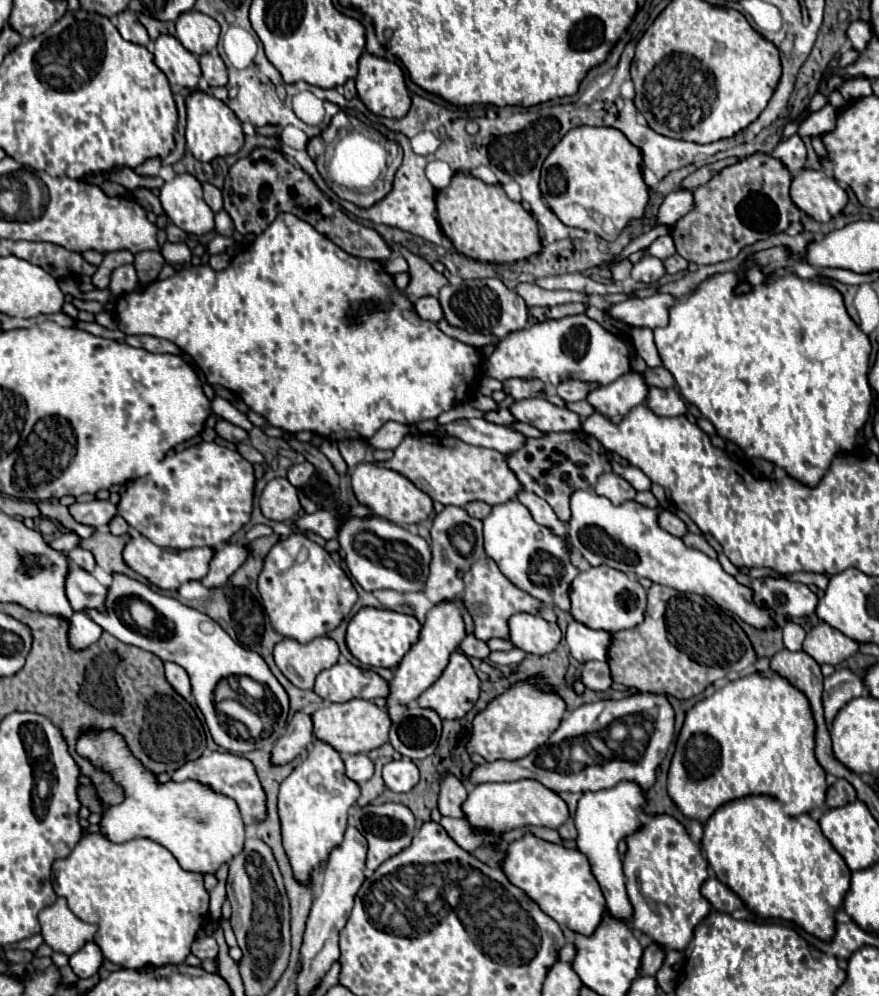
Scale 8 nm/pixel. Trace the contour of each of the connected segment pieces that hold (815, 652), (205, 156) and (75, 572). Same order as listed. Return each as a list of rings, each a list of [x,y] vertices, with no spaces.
[[[819,623],[807,633],[803,651],[809,653],[819,665],[839,665],[847,659],[847,637],[841,631],[835,631],[829,623]]]
[[[193,93],[187,97],[187,149],[193,153],[195,159],[201,163],[209,163],[215,157],[227,157],[237,153],[243,147],[243,131],[241,123],[235,117],[235,113],[219,99],[205,95],[205,93]]]
[[[73,567],[67,577],[67,599],[73,607],[73,611],[85,613],[87,609],[97,609],[107,613],[105,601],[107,601],[107,587],[103,587],[91,573]]]

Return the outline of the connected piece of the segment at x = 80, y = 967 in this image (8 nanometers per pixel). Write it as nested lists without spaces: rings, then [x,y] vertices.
[[[89,941],[89,943],[85,943],[83,949],[79,949],[77,953],[73,953],[69,957],[69,967],[73,969],[73,973],[77,977],[87,979],[99,971],[101,961],[103,961],[103,953],[99,951],[99,947],[93,941]]]

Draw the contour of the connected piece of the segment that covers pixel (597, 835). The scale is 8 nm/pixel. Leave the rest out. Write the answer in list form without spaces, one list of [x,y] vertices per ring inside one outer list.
[[[623,781],[607,791],[583,793],[577,805],[577,813],[575,813],[575,827],[579,831],[577,849],[583,855],[587,855],[587,861],[591,863],[591,873],[595,875],[603,891],[603,897],[607,901],[607,909],[613,917],[619,917],[619,919],[629,919],[631,903],[625,893],[625,875],[623,875],[621,857],[617,853],[617,845],[621,839],[625,839],[627,835],[643,827],[641,815],[643,815],[645,805],[647,805],[647,793],[637,783]]]

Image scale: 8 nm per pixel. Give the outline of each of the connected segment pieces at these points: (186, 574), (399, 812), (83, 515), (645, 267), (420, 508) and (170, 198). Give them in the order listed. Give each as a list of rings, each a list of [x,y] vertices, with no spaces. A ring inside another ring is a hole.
[[[143,535],[133,537],[125,545],[125,549],[123,549],[123,561],[135,573],[143,575],[149,583],[153,583],[155,587],[159,587],[163,591],[179,589],[179,585],[185,583],[185,581],[199,581],[199,579],[203,579],[207,575],[207,571],[209,571],[211,557],[213,557],[213,549],[211,547],[197,547],[197,549],[187,549],[187,551],[173,551],[173,549],[157,547],[155,543],[151,543]]]
[[[381,803],[381,805],[365,805],[365,807],[357,807],[355,813],[355,827],[359,829],[359,833],[367,839],[367,869],[377,869],[383,861],[387,861],[389,857],[397,855],[399,851],[403,851],[405,847],[411,845],[411,839],[415,835],[415,817],[409,811],[409,807],[401,805],[401,803]]]
[[[91,501],[91,503],[73,503],[69,505],[69,513],[77,523],[91,525],[91,527],[103,527],[107,525],[115,513],[117,507],[109,501]]]
[[[647,255],[643,257],[639,263],[633,265],[633,271],[631,271],[631,277],[635,281],[641,281],[641,283],[653,283],[653,281],[659,281],[661,277],[665,275],[665,267],[659,259]]]
[[[359,463],[351,473],[351,487],[355,499],[373,515],[397,525],[417,525],[433,513],[433,501],[427,493],[417,489],[409,479],[391,469],[381,469],[373,463]]]
[[[183,173],[165,183],[161,187],[159,201],[167,217],[181,231],[191,235],[205,235],[213,231],[213,211],[205,203],[201,183],[193,175]]]

